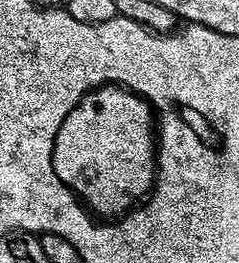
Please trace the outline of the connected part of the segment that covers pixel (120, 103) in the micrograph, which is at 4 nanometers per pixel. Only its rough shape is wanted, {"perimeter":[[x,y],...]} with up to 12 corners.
{"perimeter":[[88,91],[53,145],[53,169],[114,221],[155,186],[151,104]]}

